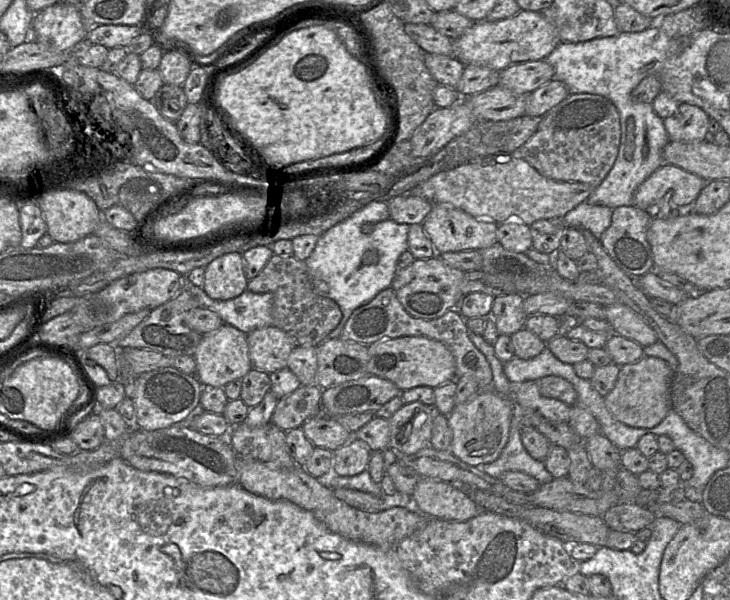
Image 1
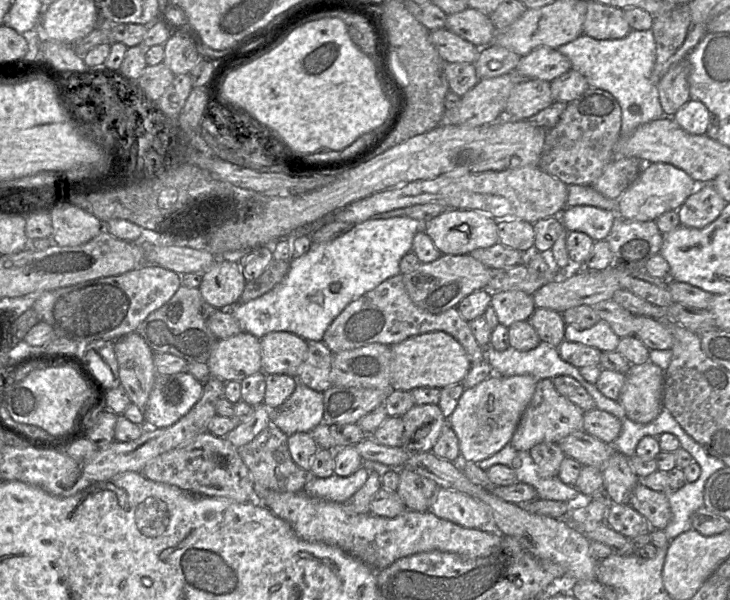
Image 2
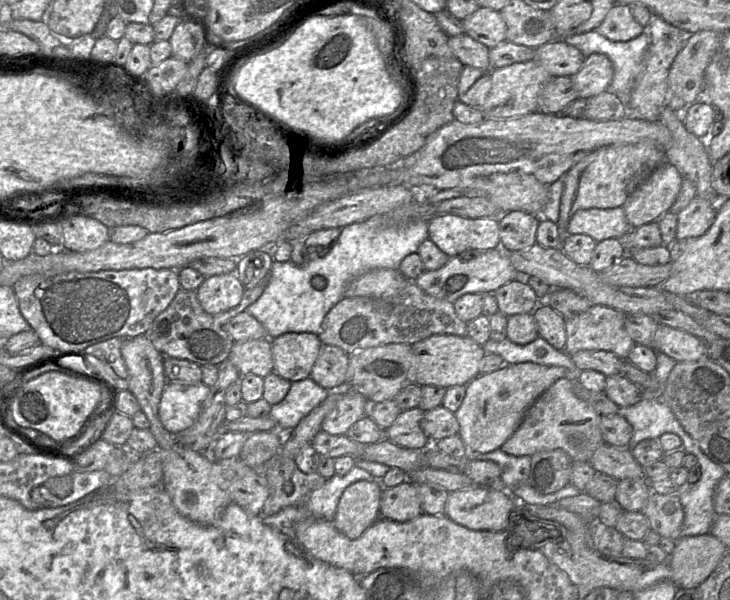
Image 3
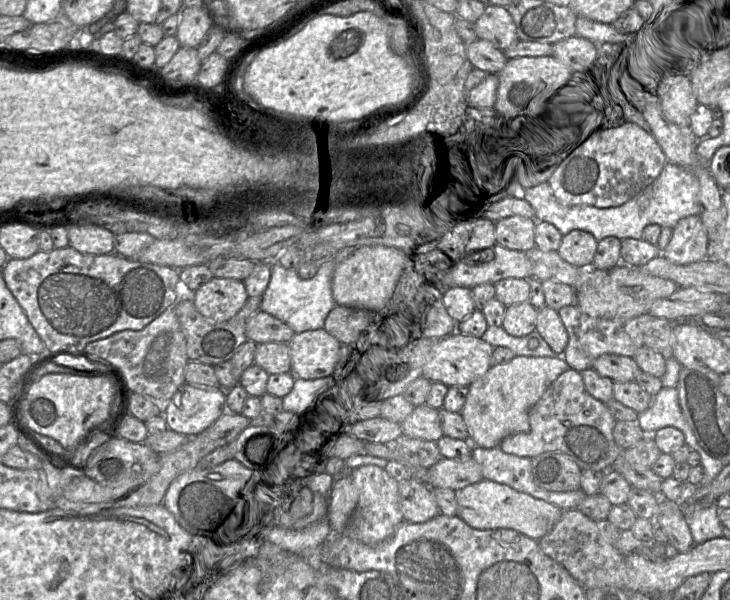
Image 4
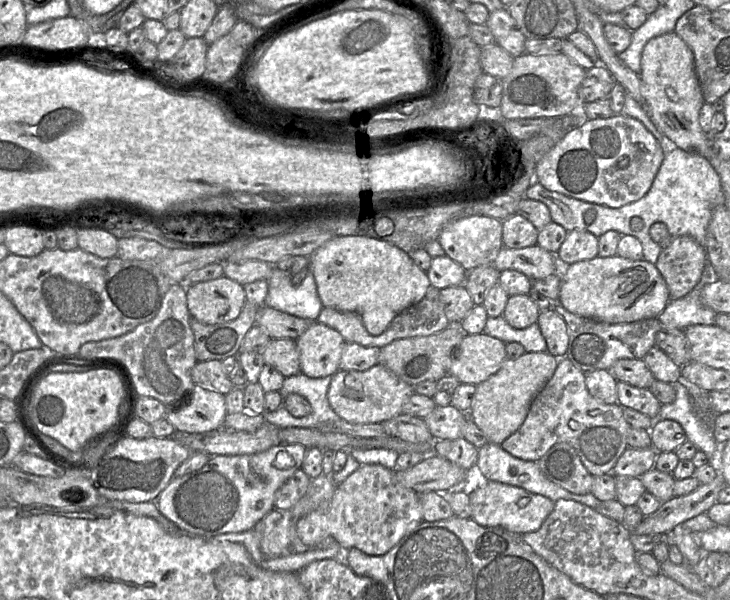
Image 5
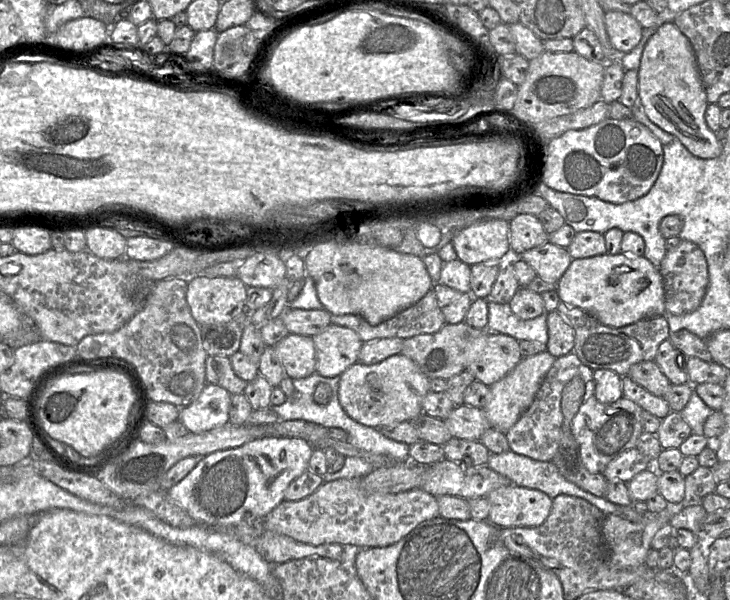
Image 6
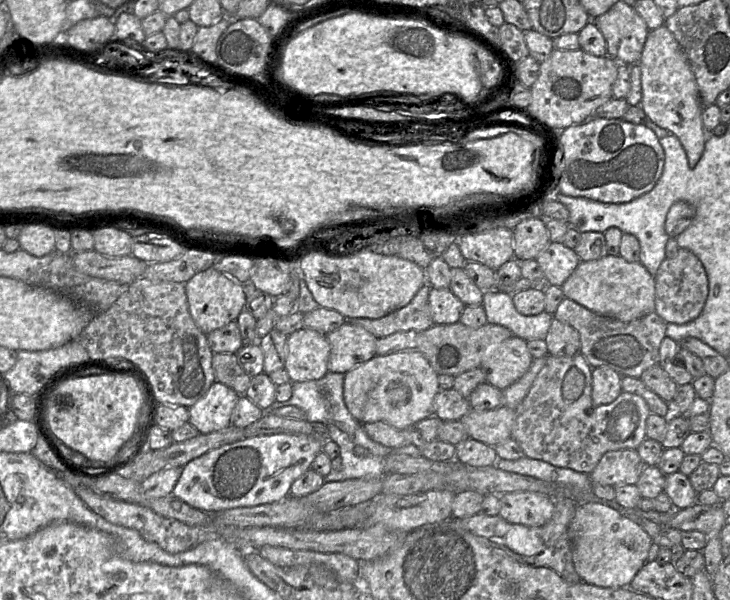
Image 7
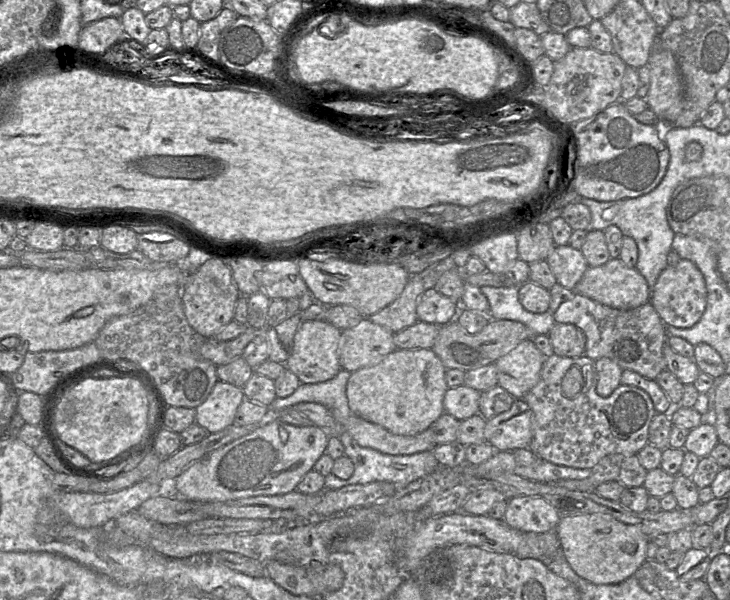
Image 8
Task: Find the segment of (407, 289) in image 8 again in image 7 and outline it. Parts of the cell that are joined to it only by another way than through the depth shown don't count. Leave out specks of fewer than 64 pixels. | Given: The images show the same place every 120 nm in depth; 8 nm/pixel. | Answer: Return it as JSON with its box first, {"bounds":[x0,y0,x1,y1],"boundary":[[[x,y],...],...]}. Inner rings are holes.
{"bounds":[347,283,434,338],"boundary":[[[425,283],[407,305],[381,318],[352,318],[347,321],[362,326],[377,338],[398,331],[424,331],[434,325],[429,306],[430,289],[431,286]]]}

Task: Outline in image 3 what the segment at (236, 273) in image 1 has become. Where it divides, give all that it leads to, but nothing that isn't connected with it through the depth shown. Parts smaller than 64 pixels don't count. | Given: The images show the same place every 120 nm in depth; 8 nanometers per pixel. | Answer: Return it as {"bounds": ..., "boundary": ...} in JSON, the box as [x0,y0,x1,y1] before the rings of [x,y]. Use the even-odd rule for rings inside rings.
{"bounds":[196,273,244,315],"boundary":[[[227,273],[205,277],[196,295],[202,308],[215,315],[238,305],[244,290],[236,273]]]}

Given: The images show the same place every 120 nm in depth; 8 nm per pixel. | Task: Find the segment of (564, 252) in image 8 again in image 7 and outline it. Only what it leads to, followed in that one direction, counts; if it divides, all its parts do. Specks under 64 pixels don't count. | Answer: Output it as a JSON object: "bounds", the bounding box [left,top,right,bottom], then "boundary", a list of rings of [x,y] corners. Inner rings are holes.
{"bounds":[535,242,581,287],"boundary":[[[550,242],[535,259],[549,284],[559,287],[581,262],[576,252],[561,242]]]}

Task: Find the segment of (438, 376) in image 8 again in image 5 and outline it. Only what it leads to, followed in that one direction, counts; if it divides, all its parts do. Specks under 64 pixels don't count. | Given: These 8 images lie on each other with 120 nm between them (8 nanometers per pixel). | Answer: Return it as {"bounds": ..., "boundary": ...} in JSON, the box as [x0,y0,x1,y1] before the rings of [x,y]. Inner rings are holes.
{"bounds":[327,364,414,424],"boundary":[[[382,364],[365,371],[341,370],[332,375],[327,397],[333,411],[343,420],[355,424],[382,423],[402,414],[403,404],[414,387]]]}

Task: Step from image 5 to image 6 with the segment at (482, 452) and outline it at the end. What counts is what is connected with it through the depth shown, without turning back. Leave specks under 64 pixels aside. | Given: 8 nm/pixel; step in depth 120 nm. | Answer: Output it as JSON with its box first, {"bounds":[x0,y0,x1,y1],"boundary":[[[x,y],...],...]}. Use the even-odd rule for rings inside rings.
{"bounds":[487,451,622,515],"boundary":[[[507,451],[500,454],[491,454],[487,466],[495,472],[508,478],[514,485],[526,487],[530,489],[540,490],[546,493],[551,499],[556,498],[559,495],[570,495],[582,498],[599,510],[605,515],[616,514],[616,510],[620,510],[622,505],[617,505],[607,500],[605,497],[595,496],[574,483],[568,481],[559,472],[558,468],[551,461],[539,461],[529,458],[524,455],[517,454],[515,452]]]}

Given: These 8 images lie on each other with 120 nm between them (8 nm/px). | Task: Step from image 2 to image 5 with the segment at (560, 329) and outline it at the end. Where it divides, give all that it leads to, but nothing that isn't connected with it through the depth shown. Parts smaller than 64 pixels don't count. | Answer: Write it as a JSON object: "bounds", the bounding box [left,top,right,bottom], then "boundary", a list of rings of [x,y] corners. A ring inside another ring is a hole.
{"bounds":[537,308,569,360],"boundary":[[[553,308],[539,313],[537,323],[547,344],[547,352],[560,360],[566,356],[569,336],[563,317]]]}

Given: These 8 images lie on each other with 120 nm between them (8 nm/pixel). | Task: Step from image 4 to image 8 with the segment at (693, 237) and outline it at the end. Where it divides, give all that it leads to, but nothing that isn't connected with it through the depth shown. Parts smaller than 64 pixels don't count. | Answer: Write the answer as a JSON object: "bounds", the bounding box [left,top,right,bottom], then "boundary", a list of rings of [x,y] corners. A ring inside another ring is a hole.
{"bounds":[650,259,707,328],"boundary":[[[682,259],[675,266],[665,268],[652,289],[650,302],[665,324],[676,328],[691,328],[701,319],[707,305],[704,275],[690,260]]]}

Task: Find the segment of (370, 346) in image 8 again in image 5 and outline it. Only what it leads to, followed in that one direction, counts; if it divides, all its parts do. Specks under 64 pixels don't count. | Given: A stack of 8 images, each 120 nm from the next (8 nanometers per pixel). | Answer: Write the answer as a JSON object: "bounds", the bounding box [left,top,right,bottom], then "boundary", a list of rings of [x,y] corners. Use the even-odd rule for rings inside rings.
{"bounds":[296,322,343,378],"boundary":[[[312,322],[296,340],[300,372],[310,378],[332,376],[340,369],[343,336],[335,329]]]}

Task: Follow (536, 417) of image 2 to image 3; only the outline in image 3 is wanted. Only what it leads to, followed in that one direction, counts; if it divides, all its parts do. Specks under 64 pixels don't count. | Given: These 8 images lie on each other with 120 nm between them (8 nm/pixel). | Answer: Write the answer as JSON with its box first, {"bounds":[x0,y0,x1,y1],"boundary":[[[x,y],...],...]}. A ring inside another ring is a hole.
{"bounds":[500,378,605,462],"boundary":[[[560,378],[530,406],[519,428],[500,449],[513,456],[532,456],[537,452],[560,449],[573,461],[589,462],[595,451],[605,443],[600,421],[601,415],[574,394],[572,379]]]}

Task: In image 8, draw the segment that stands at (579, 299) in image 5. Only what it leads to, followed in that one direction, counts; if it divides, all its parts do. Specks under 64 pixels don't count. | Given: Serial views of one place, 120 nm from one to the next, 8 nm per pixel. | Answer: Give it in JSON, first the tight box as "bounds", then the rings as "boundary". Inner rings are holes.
{"bounds":[574,258,651,310],"boundary":[[[611,258],[601,266],[589,266],[574,291],[603,305],[629,310],[650,301],[651,291],[644,276],[636,269],[628,267],[620,258]]]}

